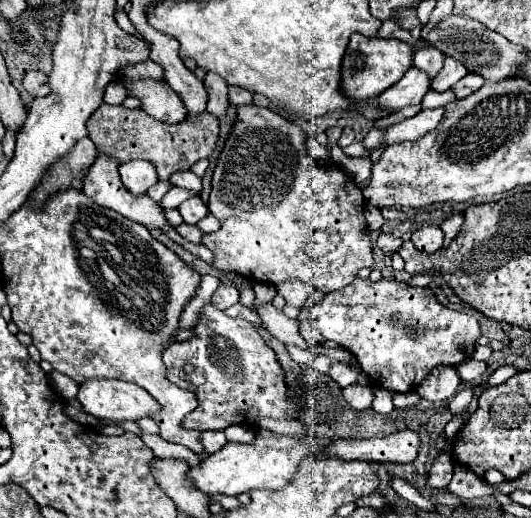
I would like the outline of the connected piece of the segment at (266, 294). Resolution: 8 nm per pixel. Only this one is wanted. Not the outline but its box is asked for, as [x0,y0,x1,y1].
[253,283,275,305]

